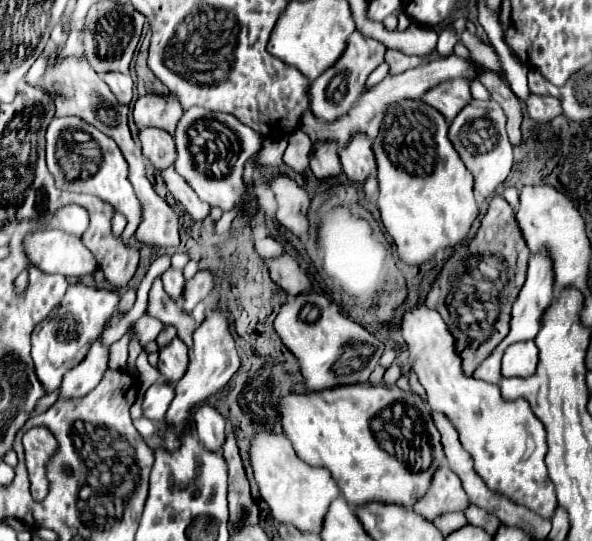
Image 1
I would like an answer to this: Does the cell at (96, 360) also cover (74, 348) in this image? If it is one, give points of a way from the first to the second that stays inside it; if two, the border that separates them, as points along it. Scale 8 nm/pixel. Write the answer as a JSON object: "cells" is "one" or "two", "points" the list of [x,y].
{"cells":"two","points":[[60,389],[63,376],[71,368],[83,362],[91,346],[101,338]]}

